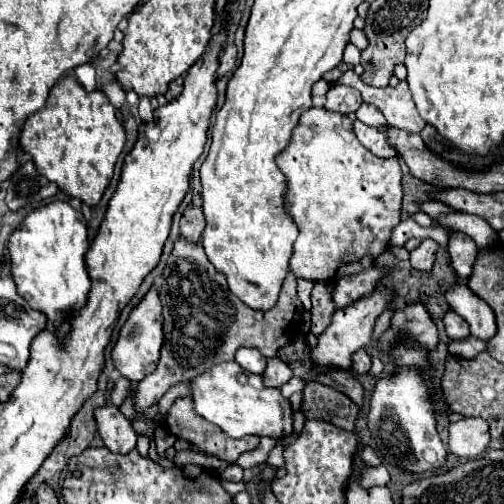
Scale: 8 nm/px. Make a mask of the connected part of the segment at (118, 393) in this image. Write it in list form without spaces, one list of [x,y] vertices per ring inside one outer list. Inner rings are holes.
[[[117,378],[115,380],[115,386],[113,386],[113,390],[111,390],[111,402],[115,404],[115,406],[121,406],[123,404],[123,400],[125,400],[125,396],[127,396],[127,392],[129,392],[129,380],[125,380],[125,378]]]

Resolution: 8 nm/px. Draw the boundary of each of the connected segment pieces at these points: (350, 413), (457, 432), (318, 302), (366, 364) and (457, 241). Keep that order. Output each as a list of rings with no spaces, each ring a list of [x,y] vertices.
[[[307,382],[303,390],[303,406],[307,418],[325,420],[337,428],[353,430],[357,420],[357,404],[339,390],[319,382]]]
[[[463,418],[449,424],[449,450],[459,458],[475,458],[487,450],[491,436],[483,418]]]
[[[317,282],[313,292],[311,292],[311,302],[313,302],[313,326],[311,332],[315,336],[319,336],[321,332],[325,332],[325,328],[331,322],[331,316],[335,312],[333,306],[333,282]]]
[[[357,350],[357,352],[353,354],[353,366],[351,366],[351,370],[353,370],[355,374],[367,374],[369,368],[371,368],[371,358],[369,358],[369,354],[367,354],[365,350]]]
[[[453,232],[449,238],[449,254],[451,254],[451,264],[461,280],[465,280],[475,264],[477,258],[477,244],[473,238],[469,238],[465,232]]]

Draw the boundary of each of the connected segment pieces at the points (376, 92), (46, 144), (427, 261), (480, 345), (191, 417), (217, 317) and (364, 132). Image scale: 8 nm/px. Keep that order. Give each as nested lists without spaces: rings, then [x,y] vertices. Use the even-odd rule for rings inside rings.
[[[349,70],[337,80],[337,84],[355,86],[361,92],[363,102],[377,106],[385,114],[391,128],[405,130],[405,132],[421,132],[427,124],[417,114],[415,102],[411,98],[411,90],[405,80],[399,82],[397,88],[389,88],[389,86],[387,88],[373,88],[373,86],[365,84],[355,72]]]
[[[65,76],[55,82],[43,110],[25,120],[19,142],[33,156],[41,176],[55,182],[67,196],[95,206],[113,178],[115,162],[125,146],[125,128],[103,92],[85,92],[73,76]]]
[[[425,238],[413,252],[411,252],[411,266],[423,272],[429,272],[433,268],[435,262],[435,254],[437,254],[439,244],[433,238]]]
[[[463,338],[463,340],[449,340],[449,354],[459,358],[475,358],[479,352],[485,350],[485,342],[479,338]]]
[[[189,396],[177,398],[173,402],[165,416],[165,426],[173,436],[183,438],[191,446],[197,446],[201,452],[207,452],[231,464],[239,458],[239,454],[259,446],[257,436],[245,436],[241,440],[235,440],[229,438],[223,430],[217,430],[217,426],[205,422],[205,418],[201,418],[193,410]]]
[[[179,238],[173,246],[173,252],[167,260],[167,266],[163,270],[163,284],[159,288],[159,296],[161,296],[161,304],[163,304],[163,348],[161,348],[161,360],[157,364],[157,370],[153,374],[149,374],[147,378],[143,378],[137,386],[135,392],[135,404],[137,404],[137,418],[141,418],[145,414],[145,410],[159,402],[159,398],[177,382],[187,382],[193,380],[197,374],[203,374],[205,370],[211,370],[217,362],[227,362],[227,360],[235,360],[235,352],[241,346],[249,346],[249,348],[257,348],[265,358],[273,358],[277,354],[279,348],[287,346],[299,326],[301,326],[301,302],[297,296],[297,278],[293,272],[289,272],[285,276],[285,284],[281,288],[279,300],[277,304],[269,310],[253,310],[249,306],[245,306],[237,296],[231,294],[227,280],[221,272],[215,270],[215,266],[209,262],[201,242],[189,242],[185,238]]]
[[[355,120],[355,134],[357,138],[361,140],[361,144],[365,148],[369,148],[375,156],[381,156],[381,158],[391,158],[395,156],[397,152],[389,146],[389,140],[383,132],[379,132],[377,128],[371,128],[359,120]]]

